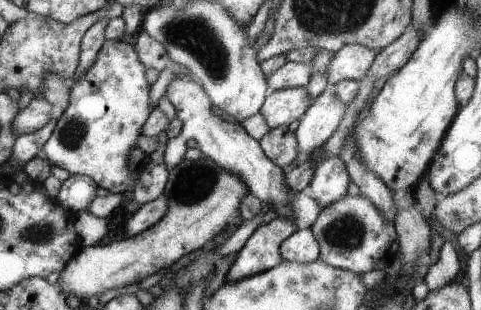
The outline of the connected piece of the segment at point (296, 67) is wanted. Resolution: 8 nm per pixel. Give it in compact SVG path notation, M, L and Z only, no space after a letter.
M285 61L282 66L266 77L267 93L277 89L305 87L311 72L311 63Z

